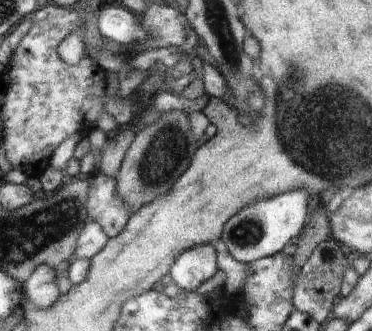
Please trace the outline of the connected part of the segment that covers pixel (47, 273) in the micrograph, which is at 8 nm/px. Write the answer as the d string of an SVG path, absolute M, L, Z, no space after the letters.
M39 264L24 283L28 300L40 308L51 307L61 295L56 285L56 270L47 264Z

